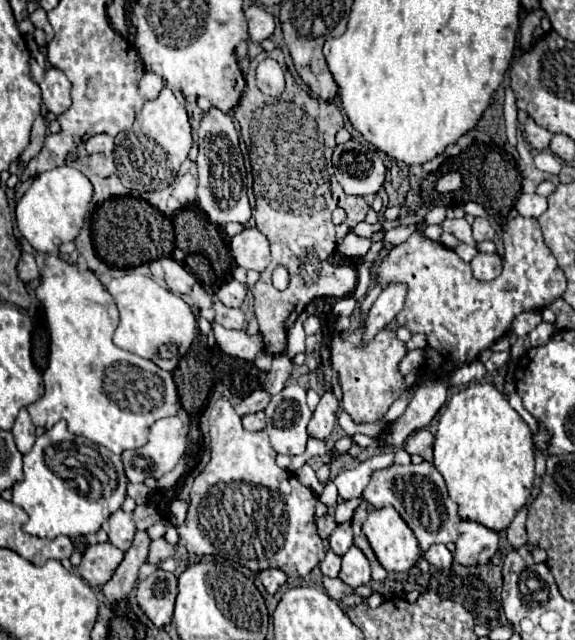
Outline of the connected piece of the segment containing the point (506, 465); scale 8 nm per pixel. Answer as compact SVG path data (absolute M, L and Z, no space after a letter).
M476 382L452 394L440 416L434 440L434 466L444 476L448 496L458 504L462 520L474 520L494 532L502 532L514 520L516 512L528 502L534 486L534 444L532 432L520 414L508 404L506 396L492 384Z

